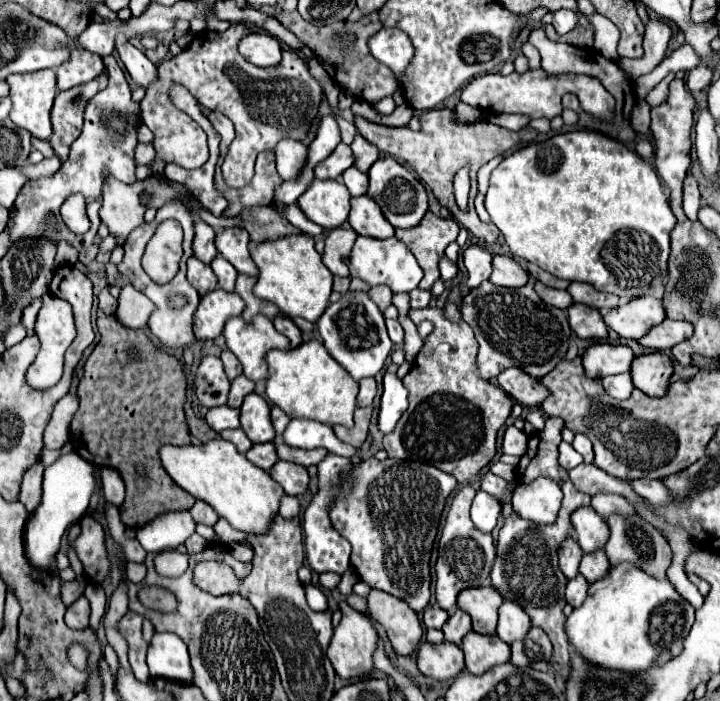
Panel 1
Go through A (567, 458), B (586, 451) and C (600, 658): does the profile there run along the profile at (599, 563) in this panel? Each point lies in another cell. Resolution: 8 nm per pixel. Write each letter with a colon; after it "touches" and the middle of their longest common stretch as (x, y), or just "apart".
A: apart
B: apart
C: touches (603, 577)

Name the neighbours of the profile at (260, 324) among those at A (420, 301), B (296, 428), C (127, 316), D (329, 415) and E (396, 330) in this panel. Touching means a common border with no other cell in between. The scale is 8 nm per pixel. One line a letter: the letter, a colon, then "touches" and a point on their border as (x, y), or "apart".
A: apart
B: apart
C: apart
D: touches (266, 360)
E: apart

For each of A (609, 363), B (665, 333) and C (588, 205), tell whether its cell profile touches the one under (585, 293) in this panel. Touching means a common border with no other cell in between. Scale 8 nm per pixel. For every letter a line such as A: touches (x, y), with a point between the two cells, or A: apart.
A: apart
B: apart
C: touches (596, 288)

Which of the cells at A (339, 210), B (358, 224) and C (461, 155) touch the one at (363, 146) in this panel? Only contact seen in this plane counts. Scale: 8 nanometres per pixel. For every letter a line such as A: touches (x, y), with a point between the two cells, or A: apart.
A: apart
B: apart
C: touches (370, 142)

